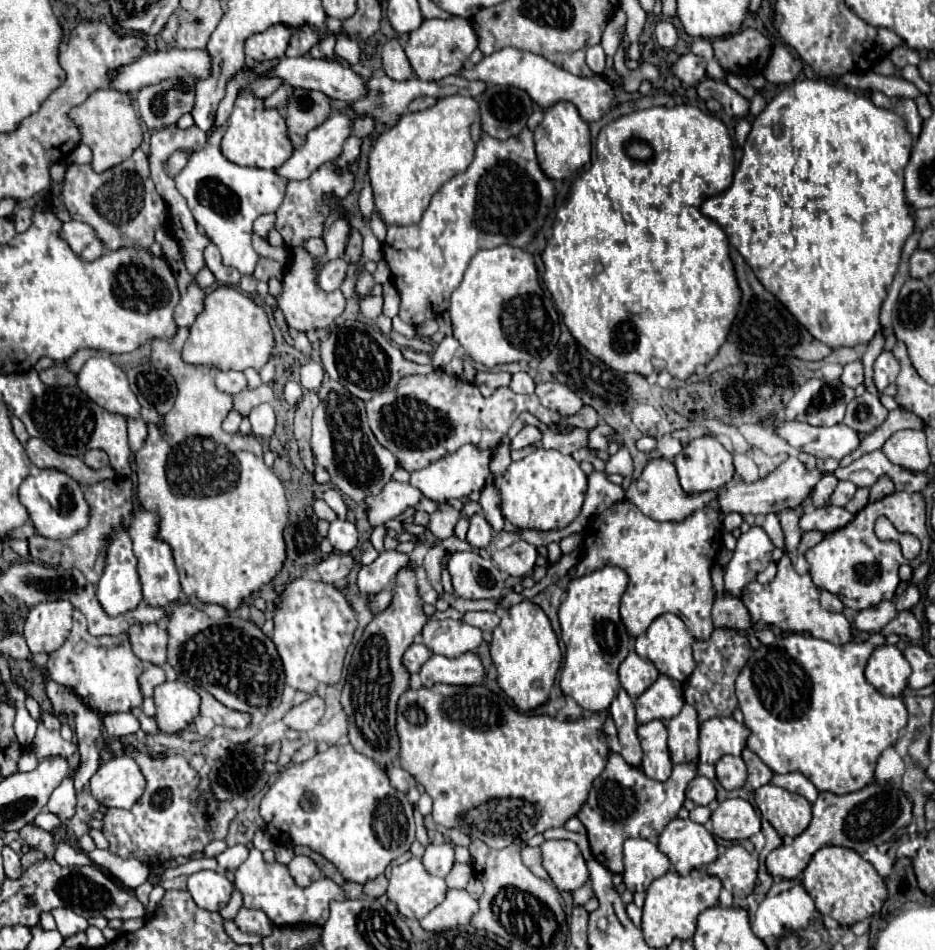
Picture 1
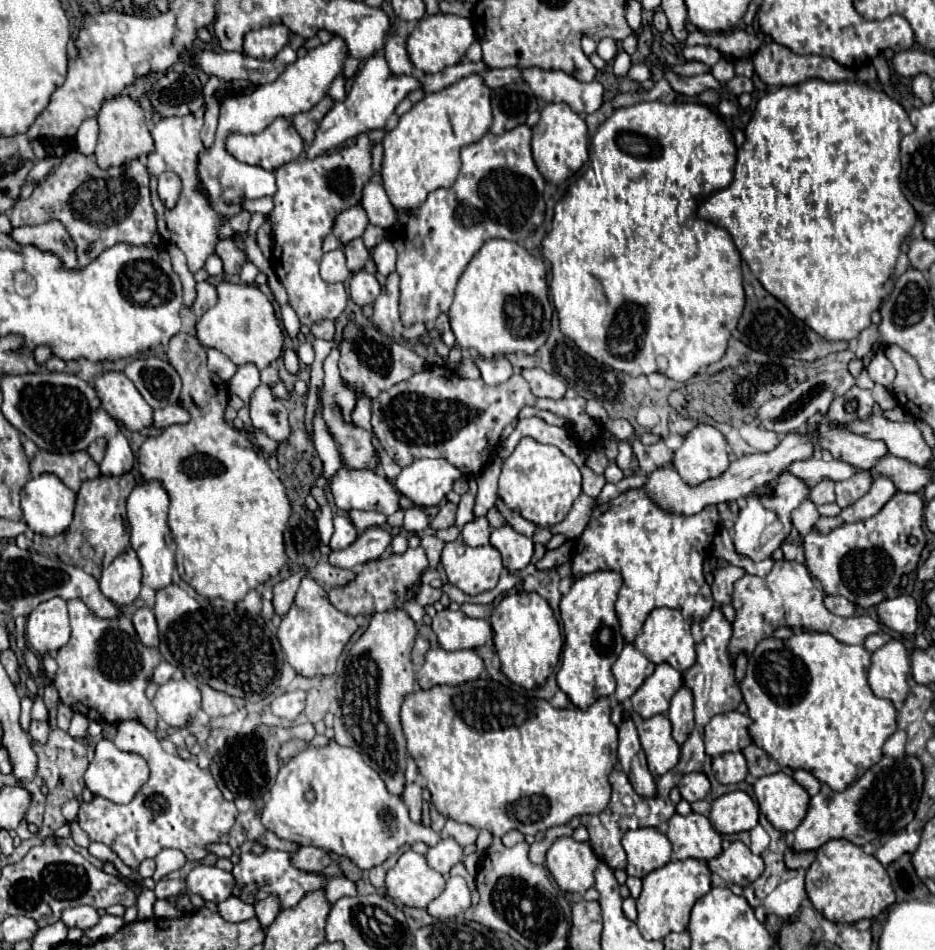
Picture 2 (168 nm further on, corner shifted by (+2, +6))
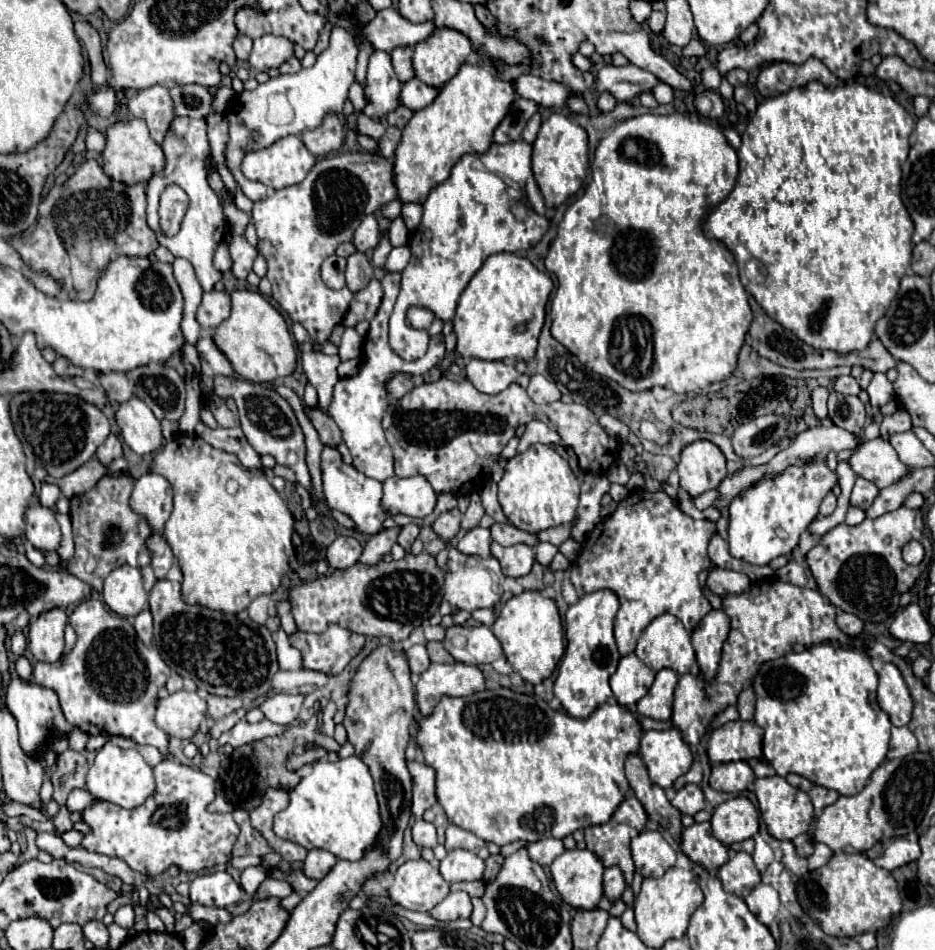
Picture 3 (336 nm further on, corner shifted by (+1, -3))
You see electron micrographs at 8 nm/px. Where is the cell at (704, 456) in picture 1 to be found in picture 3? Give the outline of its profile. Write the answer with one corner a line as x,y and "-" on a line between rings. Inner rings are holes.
694,441
682,451
678,463
680,487
698,497
704,491
716,489
726,477
726,457
710,441

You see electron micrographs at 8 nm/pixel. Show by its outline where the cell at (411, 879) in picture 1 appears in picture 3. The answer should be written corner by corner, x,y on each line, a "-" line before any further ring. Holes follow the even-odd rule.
418,859
398,867
388,893
392,903
402,905
404,909
430,911
450,893
450,885
434,865

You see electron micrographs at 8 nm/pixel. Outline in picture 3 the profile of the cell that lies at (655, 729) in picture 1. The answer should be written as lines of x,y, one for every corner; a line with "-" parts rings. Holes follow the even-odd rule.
672,727
666,731
646,731
640,743
640,759
650,779
662,789
670,789
680,775
688,773
694,757
682,733

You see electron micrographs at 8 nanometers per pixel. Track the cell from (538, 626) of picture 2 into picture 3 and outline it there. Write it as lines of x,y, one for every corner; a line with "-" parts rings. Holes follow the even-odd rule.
522,591
520,595
508,599
492,625
492,633
502,643
502,651
512,669
532,685
550,677
564,655
564,627
556,601
544,597
542,591

